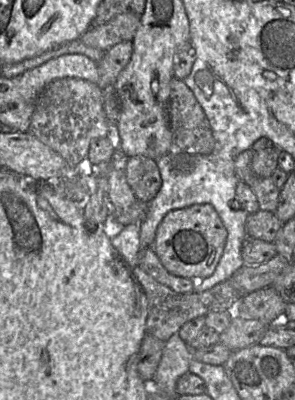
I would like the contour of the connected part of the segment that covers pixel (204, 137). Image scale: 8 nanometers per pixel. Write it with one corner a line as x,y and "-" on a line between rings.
174,77
170,81
167,120
175,150
203,155
213,152
215,140
201,106
185,83

